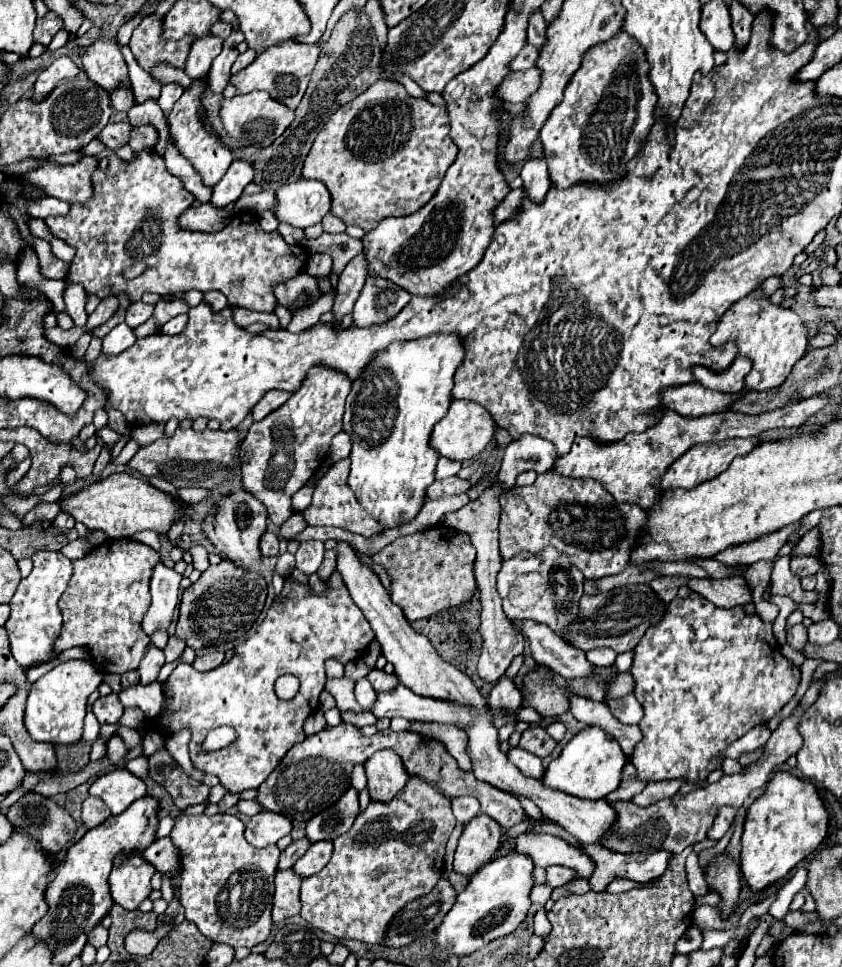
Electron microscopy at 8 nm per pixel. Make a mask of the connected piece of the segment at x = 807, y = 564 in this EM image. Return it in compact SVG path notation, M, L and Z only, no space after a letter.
M793 556L790 561L790 569L793 574L812 574L815 575L815 572L819 570L819 562L817 562L817 558L813 558L813 556Z

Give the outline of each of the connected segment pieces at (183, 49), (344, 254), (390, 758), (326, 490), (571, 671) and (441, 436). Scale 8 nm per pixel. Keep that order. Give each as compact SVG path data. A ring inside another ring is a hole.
M145 16L135 26L129 48L145 72L151 72L151 68L159 66L161 62L183 70L193 40L193 36L185 36L181 40L165 40L163 18Z
M323 232L317 240L309 240L307 248L309 248L311 254L325 252L325 254L329 254L333 258L333 270L329 274L333 288L337 288L337 278L339 278L341 270L347 266L347 262L363 252L361 240L355 240L345 232L341 232L341 234Z
M379 750L365 762L369 798L375 802L391 802L393 796L407 784L409 774L401 766L401 758L393 750Z
M343 458L339 462L335 462L327 472L325 476L317 482L315 486L315 492L313 492L313 500L309 504L307 510L303 510L303 518L309 526L337 526L337 528L345 528L349 532L355 532L355 534L361 534L365 538L371 538L375 534L381 534L381 524L371 518L363 508L361 504L357 502L355 494L351 492L351 488L347 486L347 476L349 476L349 466L351 466L351 460L349 458Z
M523 620L523 632L527 634L531 654L537 664L549 666L553 672L561 674L567 680L593 676L595 666L587 662L583 650L573 650L567 642L563 642L549 626Z
M453 400L447 416L435 424L429 438L429 446L437 450L439 456L463 462L477 456L487 446L487 442L493 436L493 430L495 430L495 422L481 404L469 400Z

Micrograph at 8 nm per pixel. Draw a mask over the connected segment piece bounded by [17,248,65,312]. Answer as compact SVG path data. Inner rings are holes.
M28 248L24 251L21 263L18 265L17 280L20 284L29 286L29 288L39 288L43 290L57 312L65 312L65 302L61 296L57 296L57 286L63 286L63 280L47 280L39 272L39 260L35 251ZM43 277L43 278L42 278Z

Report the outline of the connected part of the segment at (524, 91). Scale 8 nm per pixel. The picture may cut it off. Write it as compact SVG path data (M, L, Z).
M529 68L523 72L509 72L503 82L497 86L495 94L501 102L525 102L539 86L541 74L537 68Z

